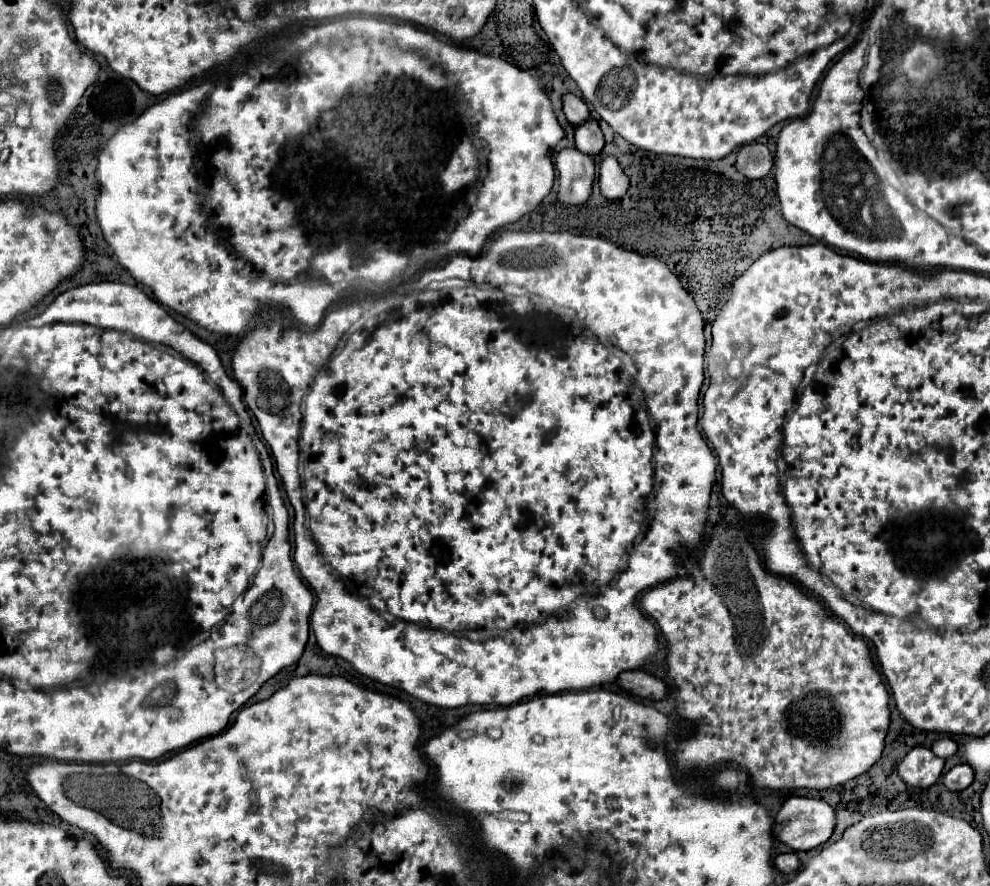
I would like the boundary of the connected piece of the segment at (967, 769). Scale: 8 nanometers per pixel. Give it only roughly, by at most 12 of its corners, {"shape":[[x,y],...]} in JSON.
{"shape":[[957,764],[943,776],[953,792],[965,790],[973,782],[973,768]]}

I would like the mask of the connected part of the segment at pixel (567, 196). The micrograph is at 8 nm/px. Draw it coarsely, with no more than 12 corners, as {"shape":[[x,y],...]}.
{"shape":[[577,148],[555,158],[561,204],[583,204],[595,164]]}

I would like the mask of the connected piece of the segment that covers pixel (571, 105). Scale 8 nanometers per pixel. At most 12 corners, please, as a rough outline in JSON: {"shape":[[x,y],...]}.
{"shape":[[573,92],[563,94],[563,112],[573,126],[589,118],[589,108]]}

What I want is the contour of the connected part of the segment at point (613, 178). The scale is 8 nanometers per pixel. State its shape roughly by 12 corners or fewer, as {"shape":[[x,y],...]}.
{"shape":[[611,154],[601,158],[599,186],[609,200],[623,198],[629,178]]}

